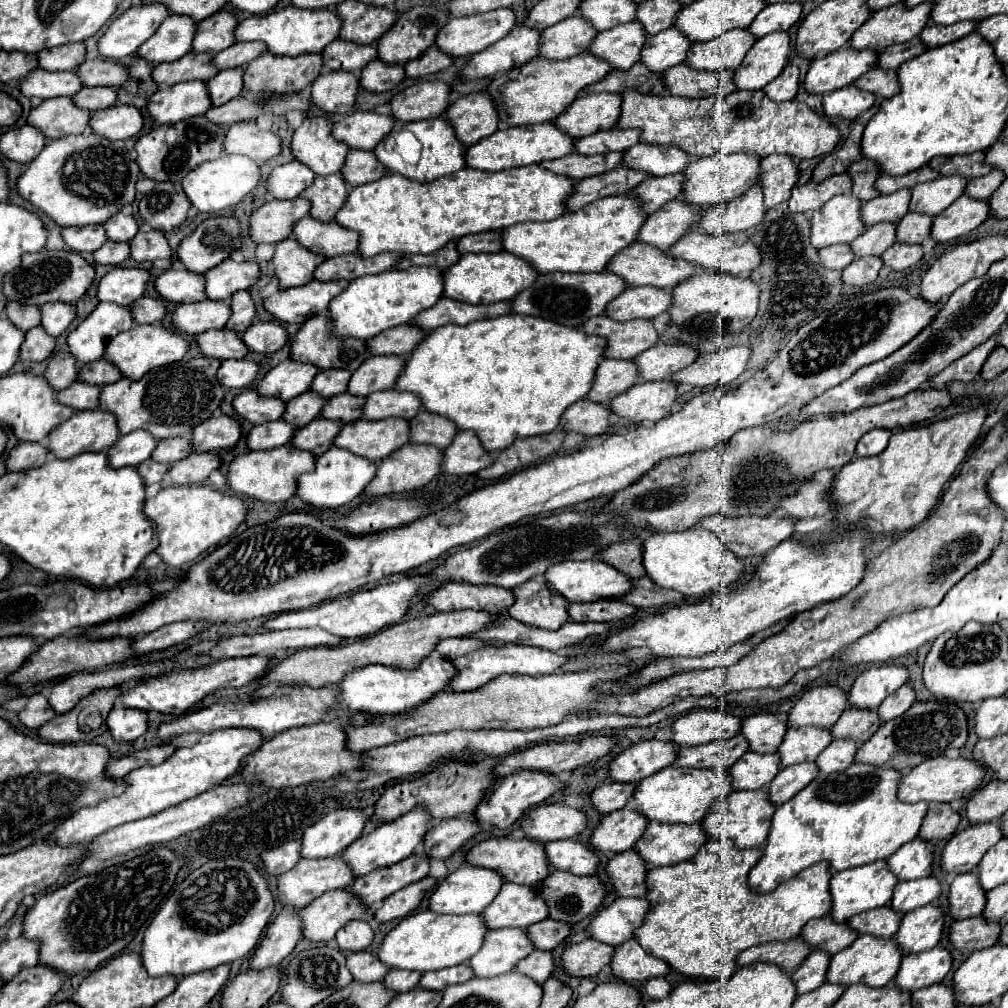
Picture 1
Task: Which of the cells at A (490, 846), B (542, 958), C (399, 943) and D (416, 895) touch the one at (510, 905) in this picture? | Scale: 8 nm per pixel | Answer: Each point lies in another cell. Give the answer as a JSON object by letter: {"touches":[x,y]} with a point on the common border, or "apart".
{"A":{"touches":[521,884]},"B":"apart","C":{"touches":[483,921]},"D":"apart"}

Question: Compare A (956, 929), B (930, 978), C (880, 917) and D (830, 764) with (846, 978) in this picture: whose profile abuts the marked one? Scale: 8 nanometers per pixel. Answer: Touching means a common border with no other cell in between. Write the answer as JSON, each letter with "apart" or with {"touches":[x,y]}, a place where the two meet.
{"A":"apart","B":{"touches":[896,968]},"C":{"touches":[876,937]},"D":"apart"}

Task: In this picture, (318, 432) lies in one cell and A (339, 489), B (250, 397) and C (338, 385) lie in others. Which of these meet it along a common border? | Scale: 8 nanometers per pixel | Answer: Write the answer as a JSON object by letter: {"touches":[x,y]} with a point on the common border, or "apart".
{"A":{"touches":[324,452]},"B":"apart","C":"apart"}

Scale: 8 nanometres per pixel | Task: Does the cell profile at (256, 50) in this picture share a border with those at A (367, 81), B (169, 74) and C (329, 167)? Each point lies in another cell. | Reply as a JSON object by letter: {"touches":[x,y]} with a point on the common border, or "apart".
{"A":"apart","B":{"touches":[214,64]},"C":"apart"}

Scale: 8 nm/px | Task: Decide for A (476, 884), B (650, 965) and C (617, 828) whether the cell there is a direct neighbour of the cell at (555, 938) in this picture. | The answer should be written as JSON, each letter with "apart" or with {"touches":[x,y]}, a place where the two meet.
{"A":"apart","B":"apart","C":"apart"}

